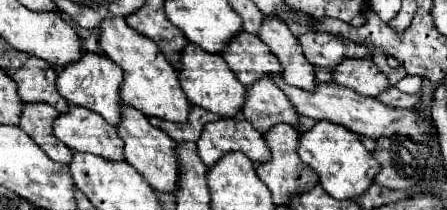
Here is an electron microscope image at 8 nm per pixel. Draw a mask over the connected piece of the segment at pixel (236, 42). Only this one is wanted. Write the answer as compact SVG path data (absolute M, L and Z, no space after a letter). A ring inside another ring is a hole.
M242 31L232 39L222 53L230 69L236 73L238 81L244 87L250 87L260 79L260 75L280 75L282 67L276 55L272 55L270 47L256 39L254 35Z

